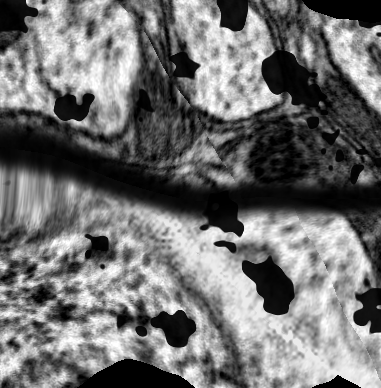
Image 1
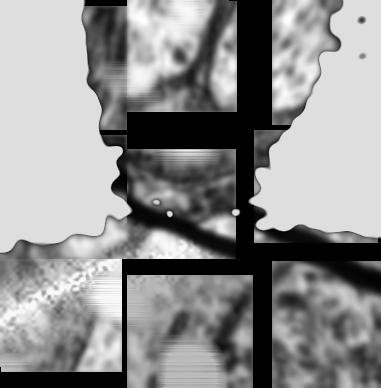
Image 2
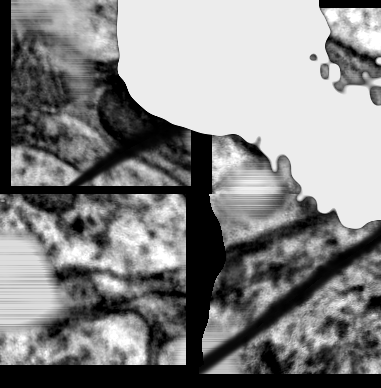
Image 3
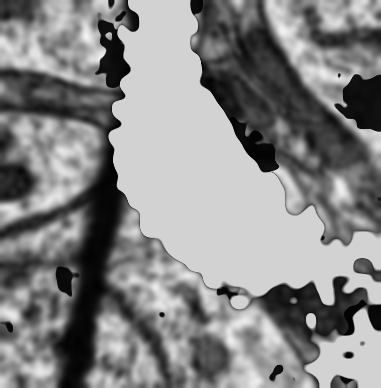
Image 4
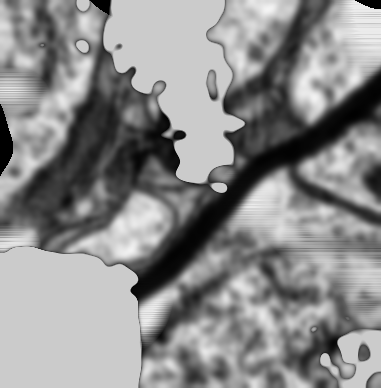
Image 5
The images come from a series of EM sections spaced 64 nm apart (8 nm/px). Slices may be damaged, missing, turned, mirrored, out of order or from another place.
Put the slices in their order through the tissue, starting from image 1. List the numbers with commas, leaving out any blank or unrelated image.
1, 4, 5, 2, 3

